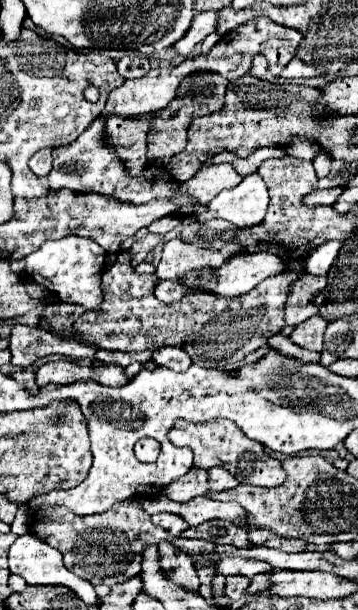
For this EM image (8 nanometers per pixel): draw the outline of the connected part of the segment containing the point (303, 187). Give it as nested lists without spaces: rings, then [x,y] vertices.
[[[289,155],[263,161],[257,173],[263,177],[273,205],[299,205],[317,183],[313,163]]]

